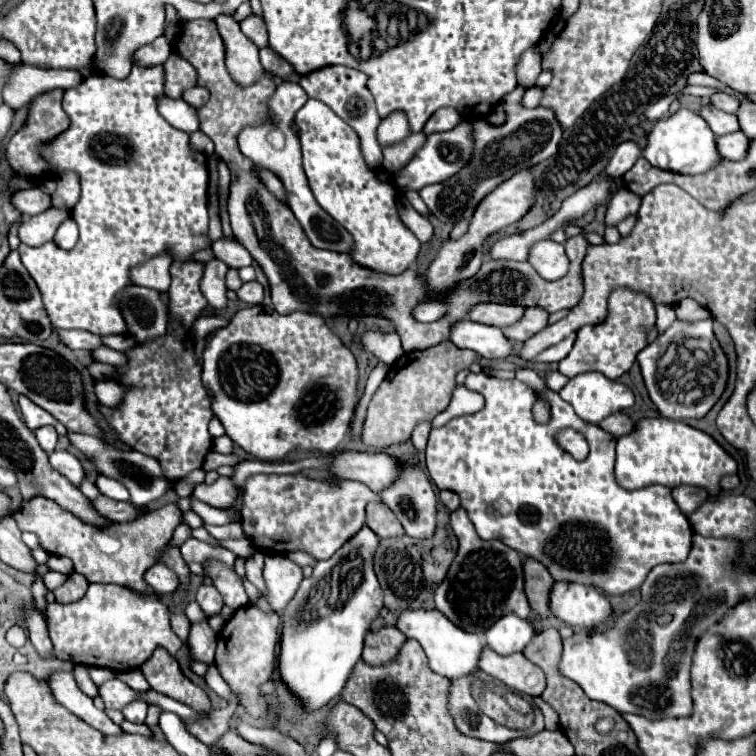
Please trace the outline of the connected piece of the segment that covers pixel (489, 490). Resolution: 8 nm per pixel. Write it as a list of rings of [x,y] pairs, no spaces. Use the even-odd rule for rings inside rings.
[[[473,374],[465,378],[465,386],[483,394],[483,410],[449,420],[441,428],[433,428],[427,444],[427,470],[439,490],[451,490],[461,498],[461,508],[467,510],[481,540],[501,540],[523,556],[541,560],[553,580],[591,584],[607,594],[625,594],[637,590],[649,570],[665,562],[683,562],[691,550],[691,526],[687,516],[675,504],[671,490],[653,484],[641,490],[625,490],[615,482],[615,437],[597,424],[581,420],[571,404],[565,404],[557,392],[547,392],[549,422],[539,424],[533,418],[537,392],[517,378],[501,380],[489,374]],[[561,428],[583,428],[587,440],[593,440],[593,450],[587,460],[577,462],[555,444],[555,434]]]

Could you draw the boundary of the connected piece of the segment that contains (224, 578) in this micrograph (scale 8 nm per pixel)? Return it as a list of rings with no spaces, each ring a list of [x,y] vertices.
[[[211,560],[203,564],[205,576],[209,576],[213,580],[213,586],[219,590],[219,594],[223,596],[223,602],[231,608],[243,608],[247,606],[247,594],[243,588],[243,580],[241,576],[235,574],[235,570],[231,566],[225,566],[223,562]]]

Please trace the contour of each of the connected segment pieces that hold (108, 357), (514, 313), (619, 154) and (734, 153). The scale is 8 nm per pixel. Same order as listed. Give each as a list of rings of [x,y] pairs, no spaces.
[[[107,346],[97,348],[97,350],[93,352],[93,358],[95,358],[95,360],[99,360],[99,362],[105,362],[105,364],[113,364],[113,366],[123,364],[123,360],[125,360],[125,356],[123,356],[121,352],[111,350],[111,348],[107,348]]]
[[[481,302],[469,310],[469,320],[505,328],[509,324],[515,324],[517,318],[523,316],[523,312],[525,312],[525,308],[521,308],[521,306],[503,306],[503,304],[493,304],[493,302]]]
[[[625,142],[625,144],[621,144],[621,146],[615,150],[613,158],[609,160],[609,164],[607,164],[607,168],[605,168],[605,174],[611,176],[611,178],[621,178],[621,176],[637,162],[639,156],[641,156],[641,148],[639,148],[635,142]]]
[[[741,130],[725,134],[725,136],[717,136],[717,150],[721,152],[721,156],[729,160],[741,160],[747,148],[749,148],[749,138]]]

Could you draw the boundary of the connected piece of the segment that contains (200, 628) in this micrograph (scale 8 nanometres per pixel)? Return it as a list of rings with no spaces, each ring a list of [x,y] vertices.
[[[203,620],[199,624],[191,624],[191,634],[189,634],[187,644],[191,648],[191,654],[197,660],[201,660],[205,664],[213,664],[215,642],[217,642],[217,634],[211,630],[207,620]]]

